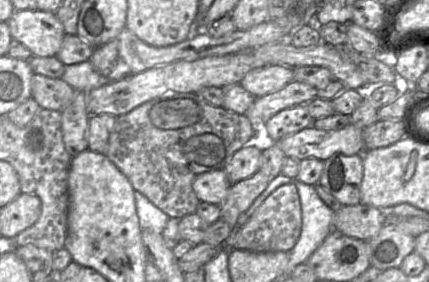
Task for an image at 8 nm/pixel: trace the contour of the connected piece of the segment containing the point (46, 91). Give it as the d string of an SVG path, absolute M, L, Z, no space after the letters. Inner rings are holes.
M34 74L31 95L40 108L62 112L72 102L76 90L61 78L50 78Z

